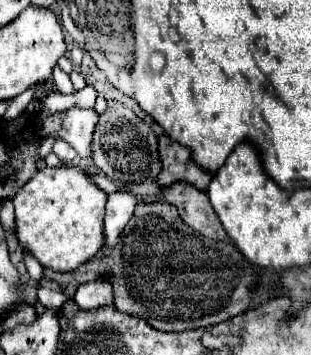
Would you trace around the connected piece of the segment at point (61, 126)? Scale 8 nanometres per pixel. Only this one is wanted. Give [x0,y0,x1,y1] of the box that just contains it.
[35,107,97,157]

